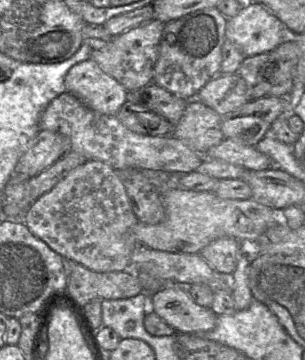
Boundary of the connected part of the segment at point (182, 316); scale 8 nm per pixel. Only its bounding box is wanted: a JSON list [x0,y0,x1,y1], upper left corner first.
[151,283,217,335]

